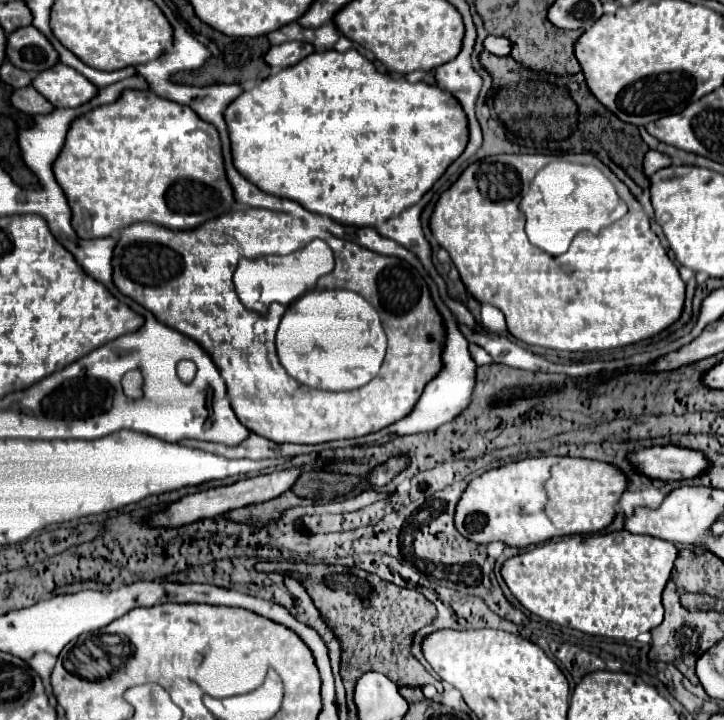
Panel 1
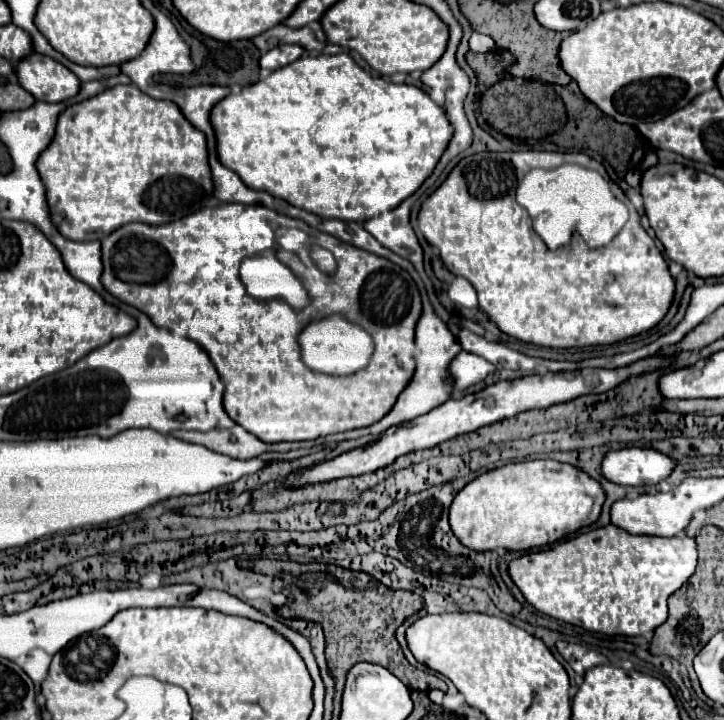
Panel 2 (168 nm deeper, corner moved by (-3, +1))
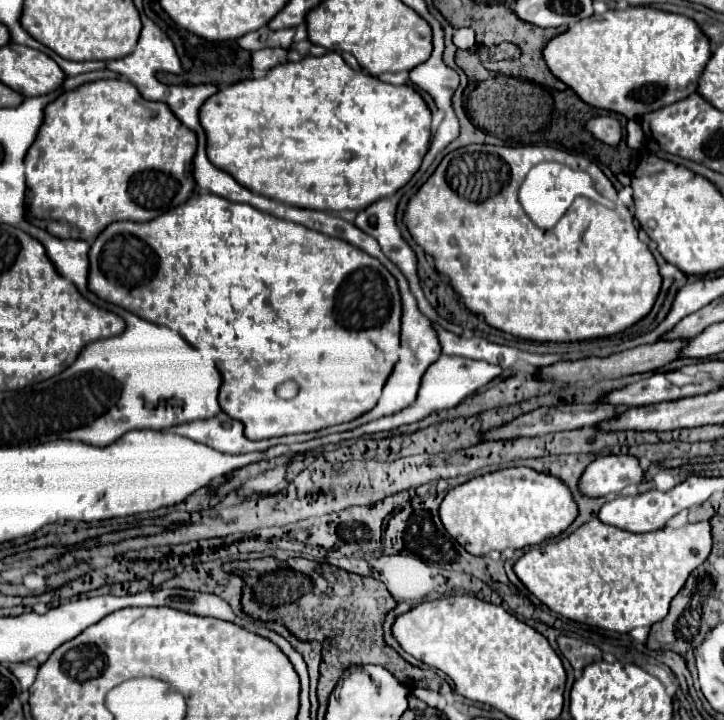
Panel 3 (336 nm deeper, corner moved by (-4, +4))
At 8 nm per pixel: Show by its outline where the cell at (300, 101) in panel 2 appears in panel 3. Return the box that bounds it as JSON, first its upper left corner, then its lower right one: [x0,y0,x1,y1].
[200,51,432,211]

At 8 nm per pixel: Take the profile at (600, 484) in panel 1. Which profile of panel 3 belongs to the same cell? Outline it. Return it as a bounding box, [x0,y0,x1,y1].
[440,467,578,555]

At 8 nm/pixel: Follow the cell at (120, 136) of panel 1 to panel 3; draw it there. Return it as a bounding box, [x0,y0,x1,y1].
[24,79,196,243]

